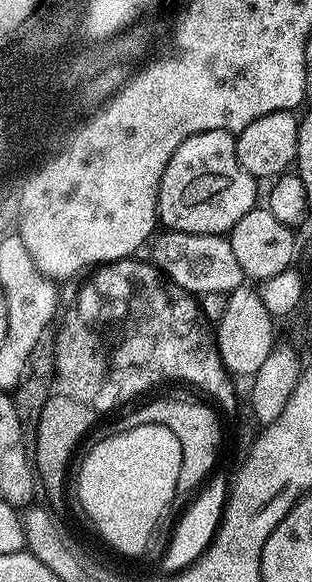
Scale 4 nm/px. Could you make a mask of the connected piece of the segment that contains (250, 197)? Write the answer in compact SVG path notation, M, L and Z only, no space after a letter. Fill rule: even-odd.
M208 130L188 137L172 154L158 187L158 219L163 229L171 232L223 235L259 203L259 181L240 166L236 158L236 136L224 130Z

